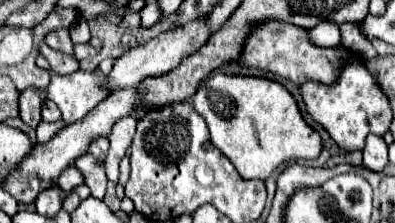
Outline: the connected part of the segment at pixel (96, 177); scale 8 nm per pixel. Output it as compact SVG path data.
M98 138L90 144L88 152L78 158L76 166L78 170L82 172L86 185L92 190L92 196L94 198L104 198L104 192L107 189L108 179L105 173L104 161L106 159L108 148L110 148L110 142L108 138Z

